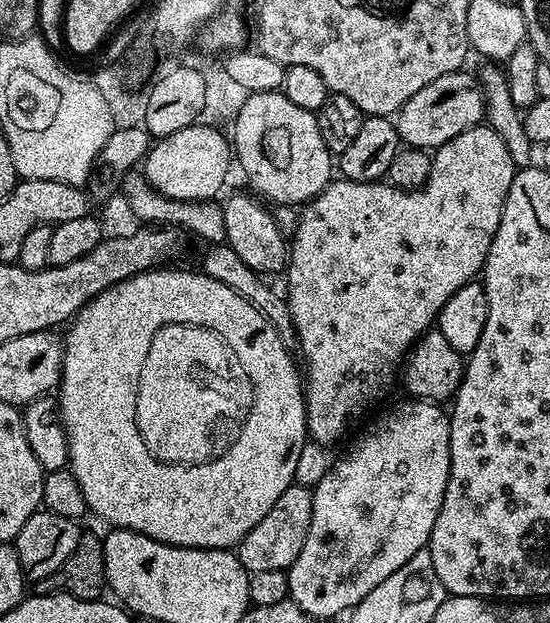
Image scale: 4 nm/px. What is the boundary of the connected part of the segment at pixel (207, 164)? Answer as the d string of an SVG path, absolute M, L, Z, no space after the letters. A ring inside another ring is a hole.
M199 121L188 125L188 129L180 129L168 137L157 140L146 152L144 160L144 174L146 180L164 197L172 197L180 201L200 201L201 199L213 200L214 195L226 183L226 174L232 167L232 143L214 127L209 127L206 121Z

